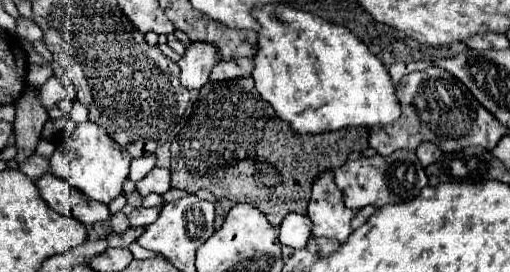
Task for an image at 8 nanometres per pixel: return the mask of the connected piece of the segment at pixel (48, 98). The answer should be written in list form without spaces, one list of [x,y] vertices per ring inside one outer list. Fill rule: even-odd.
[[[55,75],[41,87],[39,91],[39,103],[43,109],[53,109],[55,103],[63,101],[63,99],[73,99],[73,93],[69,87],[65,87]]]

